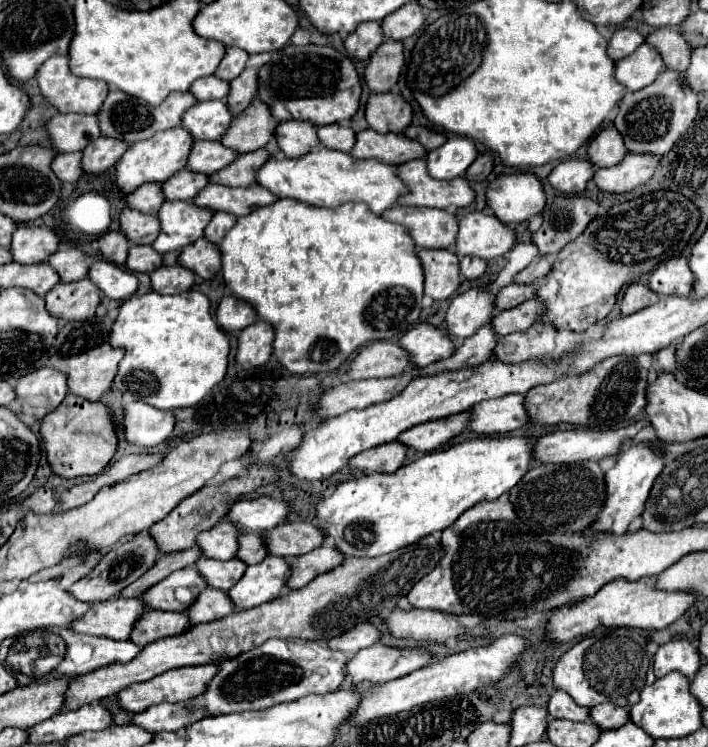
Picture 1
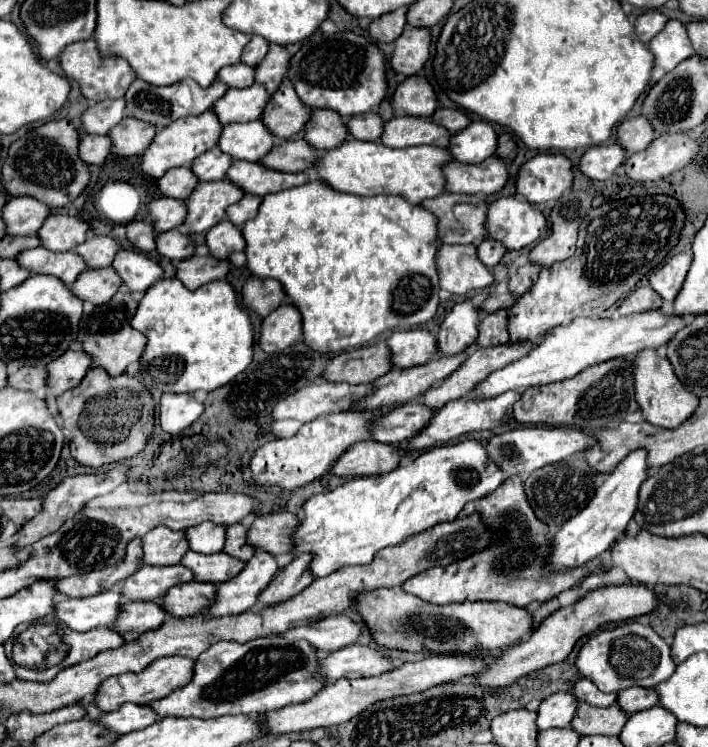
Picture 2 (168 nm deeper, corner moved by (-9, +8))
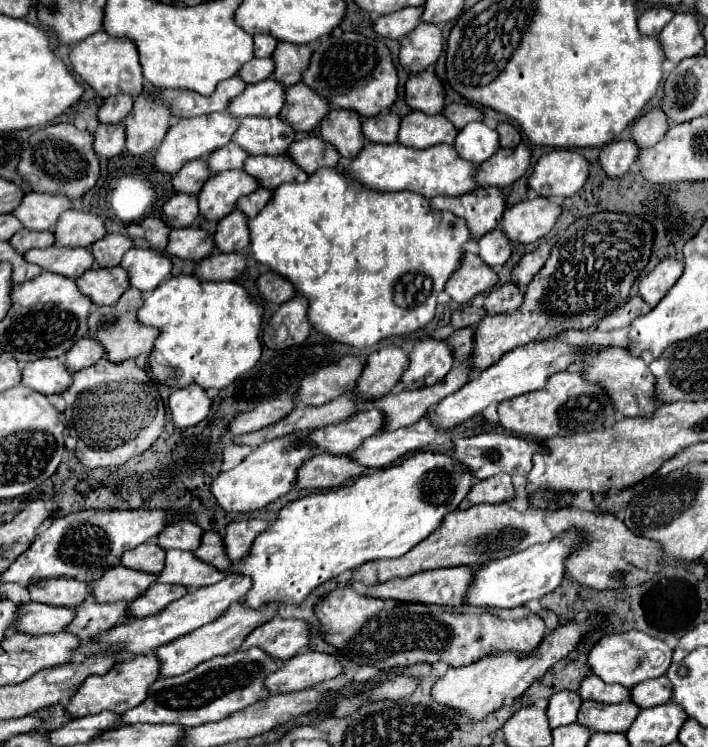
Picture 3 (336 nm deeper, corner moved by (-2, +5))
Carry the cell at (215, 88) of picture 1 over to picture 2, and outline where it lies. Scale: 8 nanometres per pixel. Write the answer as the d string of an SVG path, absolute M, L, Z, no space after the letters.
M235 63L227 69L221 69L217 79L227 83L229 87L249 87L255 83L255 67L249 67L245 63Z

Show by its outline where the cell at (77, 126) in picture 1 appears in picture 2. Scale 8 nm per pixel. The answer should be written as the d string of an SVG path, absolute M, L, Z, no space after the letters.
M105 99L101 103L91 105L81 117L85 131L95 135L109 133L109 129L123 119L123 109L125 109L125 99Z

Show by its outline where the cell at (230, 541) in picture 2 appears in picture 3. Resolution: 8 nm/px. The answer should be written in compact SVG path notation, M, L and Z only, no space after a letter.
M204 532L204 538L202 538L202 544L200 548L196 550L196 556L206 562L206 564L212 564L214 568L218 570L228 570L230 568L230 560L226 556L226 548L224 548L224 540L222 540L222 534L220 532Z

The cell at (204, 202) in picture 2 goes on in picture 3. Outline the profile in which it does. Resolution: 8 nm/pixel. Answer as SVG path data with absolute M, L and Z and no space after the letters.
M244 170L214 174L198 194L198 208L204 220L222 220L234 210L238 198L252 194L258 182Z

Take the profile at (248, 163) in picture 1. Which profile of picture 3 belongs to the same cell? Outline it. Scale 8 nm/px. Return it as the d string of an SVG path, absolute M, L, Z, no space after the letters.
M318 136L292 142L286 156L306 174L316 172L318 168L336 168L340 162L340 154Z

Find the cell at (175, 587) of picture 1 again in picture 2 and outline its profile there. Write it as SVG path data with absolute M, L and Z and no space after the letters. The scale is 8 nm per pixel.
M143 565L133 575L121 581L119 591L123 593L125 599L131 601L159 601L169 587L191 579L193 579L191 571L183 565L171 565L171 567Z

